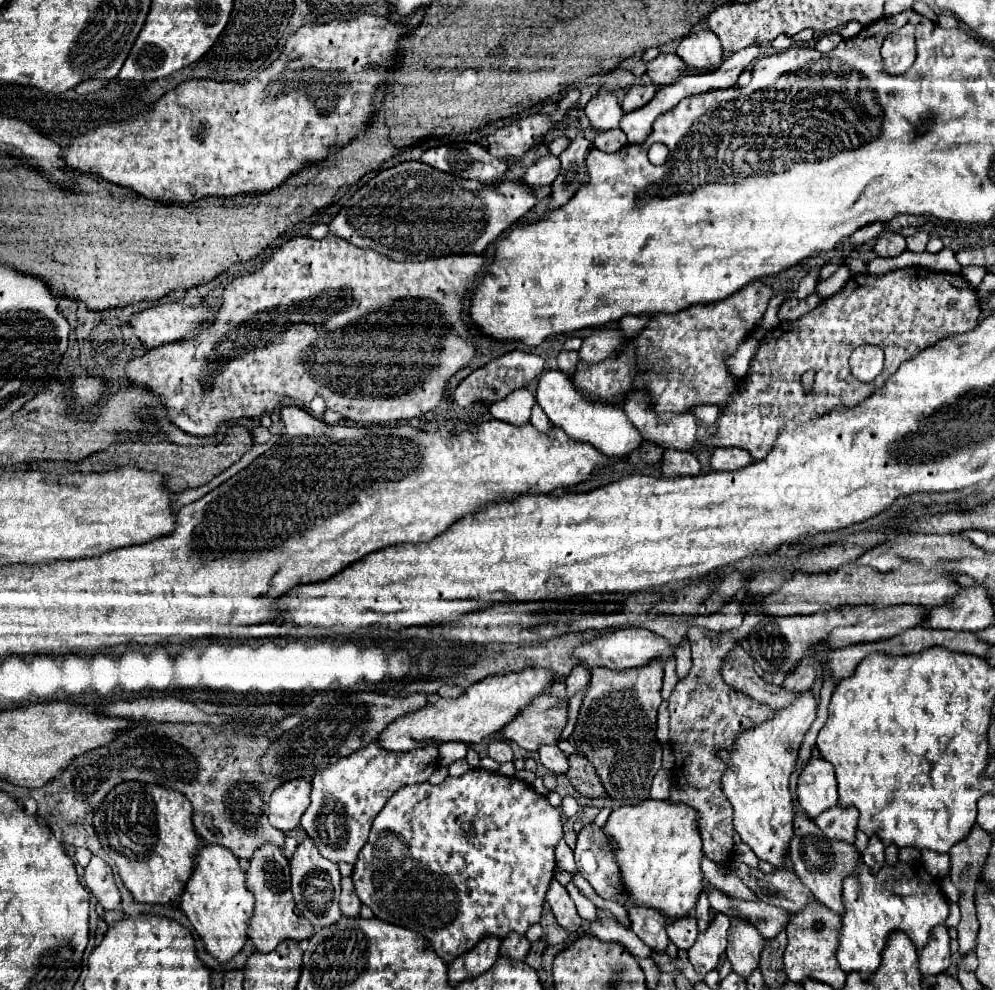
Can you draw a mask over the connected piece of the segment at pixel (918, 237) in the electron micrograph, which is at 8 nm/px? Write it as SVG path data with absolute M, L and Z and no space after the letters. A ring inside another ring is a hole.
M917 232L917 234L907 238L907 250L911 250L911 252L925 252L927 242L929 242L929 234L927 232Z

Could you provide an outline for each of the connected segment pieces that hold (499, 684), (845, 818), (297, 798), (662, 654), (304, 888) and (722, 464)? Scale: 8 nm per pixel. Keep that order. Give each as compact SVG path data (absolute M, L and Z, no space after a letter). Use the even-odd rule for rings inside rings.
M525 668L519 674L513 672L507 676L489 676L469 686L467 692L459 698L439 698L435 704L429 702L421 710L401 716L379 734L379 742L383 748L389 748L389 752L411 752L417 748L417 742L475 744L499 732L509 720L517 716L519 710L523 710L531 702L533 696L549 692L551 686L553 676L549 670L543 668Z
M829 808L819 818L815 818L815 824L831 838L831 840L843 840L853 844L855 832L857 832L857 820L859 812L855 808Z
M303 778L279 786L271 794L269 822L281 832L289 832L297 828L303 812L307 810L307 804L311 802L309 792L311 792L311 784L305 782Z
M627 628L627 630L619 630L619 632L609 632L609 634L599 634L595 640L583 644L581 648L575 650L575 656L587 664L589 668L595 666L605 666L605 668L615 668L615 670L623 670L623 668L639 668L643 664L649 664L651 660L667 660L675 656L677 646L671 646L665 638L657 636L655 632L643 630L643 628Z
M305 838L291 858L291 892L295 898L297 908L303 912L303 916L313 924L315 930L331 926L339 922L341 910L339 910L339 892L341 892L341 874L335 862L323 858L311 838Z
M715 448L709 460L713 470L737 470L749 466L751 462L753 458L739 448Z

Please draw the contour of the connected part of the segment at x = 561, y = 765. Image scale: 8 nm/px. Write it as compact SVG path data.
M543 746L543 748L539 748L539 762L557 776L567 774L567 768L569 768L567 756L559 750L559 746Z

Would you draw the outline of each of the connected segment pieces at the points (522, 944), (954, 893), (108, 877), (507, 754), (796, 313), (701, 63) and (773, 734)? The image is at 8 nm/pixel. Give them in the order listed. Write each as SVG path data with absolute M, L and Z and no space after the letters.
M511 932L511 934L507 934L507 938L501 940L501 950L499 952L501 952L501 956L507 956L507 958L517 960L517 962L523 962L527 952L529 952L529 948L531 948L531 942L525 936Z
M948 876L947 878L943 878L941 880L941 887L948 901L958 903L960 897L960 891L951 882L951 879Z
M93 856L91 862L85 866L85 886L89 888L89 892L97 898L97 902L105 908L105 910L115 910L119 906L119 890L115 886L113 880L113 872L111 866L101 860L99 856Z
M497 740L497 742L491 742L489 744L489 758L493 758L499 764L505 764L505 762L511 762L513 760L513 750L509 748L507 742Z
M811 294L811 296L803 298L803 300L787 298L787 300L781 304L777 316L779 316L781 322L785 322L785 320L797 320L799 316L811 312L811 310L815 308L815 304L819 304L819 302L821 302L821 298L819 298L817 294Z
M697 30L685 36L677 46L677 54L685 60L687 66L703 72L715 70L723 62L719 38L711 30Z
M803 692L789 708L775 712L773 720L741 732L737 736L735 750L721 752L721 758L729 764L727 772L723 774L723 792L735 810L733 826L741 834L741 840L757 854L757 858L775 868L783 868L791 836L795 834L795 806L789 792L789 776L795 770L803 736L813 724L815 714L817 706L813 694Z

